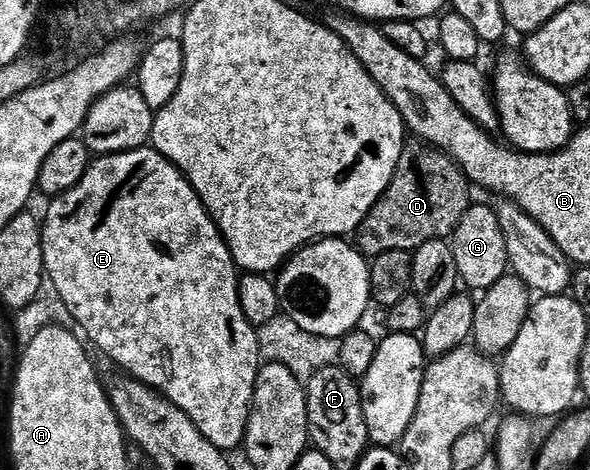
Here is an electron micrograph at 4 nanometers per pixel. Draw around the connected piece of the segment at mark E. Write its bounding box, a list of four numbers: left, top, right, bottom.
[41,148,263,452]

